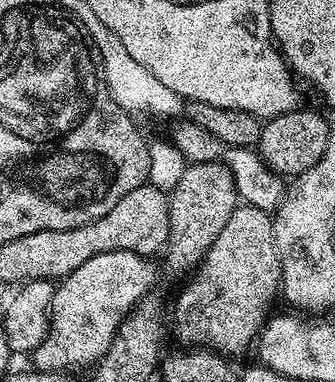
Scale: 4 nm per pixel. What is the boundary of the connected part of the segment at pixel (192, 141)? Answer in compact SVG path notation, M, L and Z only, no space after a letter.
M180 118L171 124L169 143L185 157L187 164L204 164L207 161L218 160L233 174L235 188L239 192L239 199L249 206L257 206L257 210L274 213L279 207L279 201L285 195L284 177L278 176L265 163L254 147L238 148L229 146L225 142L217 142L213 134L208 134L202 126L197 126L191 120Z

